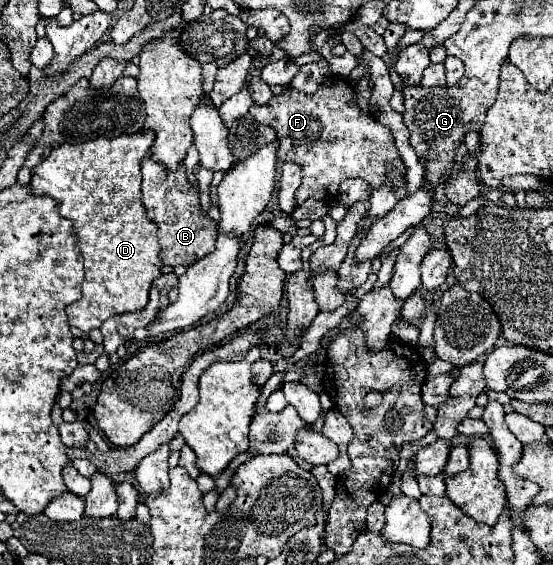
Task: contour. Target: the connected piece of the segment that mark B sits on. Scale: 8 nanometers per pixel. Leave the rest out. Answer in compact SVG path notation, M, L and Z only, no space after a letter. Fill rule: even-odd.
M145 155L141 163L141 173L143 173L143 183L141 183L143 205L147 209L147 217L155 221L159 227L159 243L161 243L159 259L163 261L163 265L189 267L199 257L213 251L217 225L207 215L201 215L199 191L197 187L189 185L185 165L181 165L177 171L169 171L167 167L161 167L161 163L153 161L151 155Z

